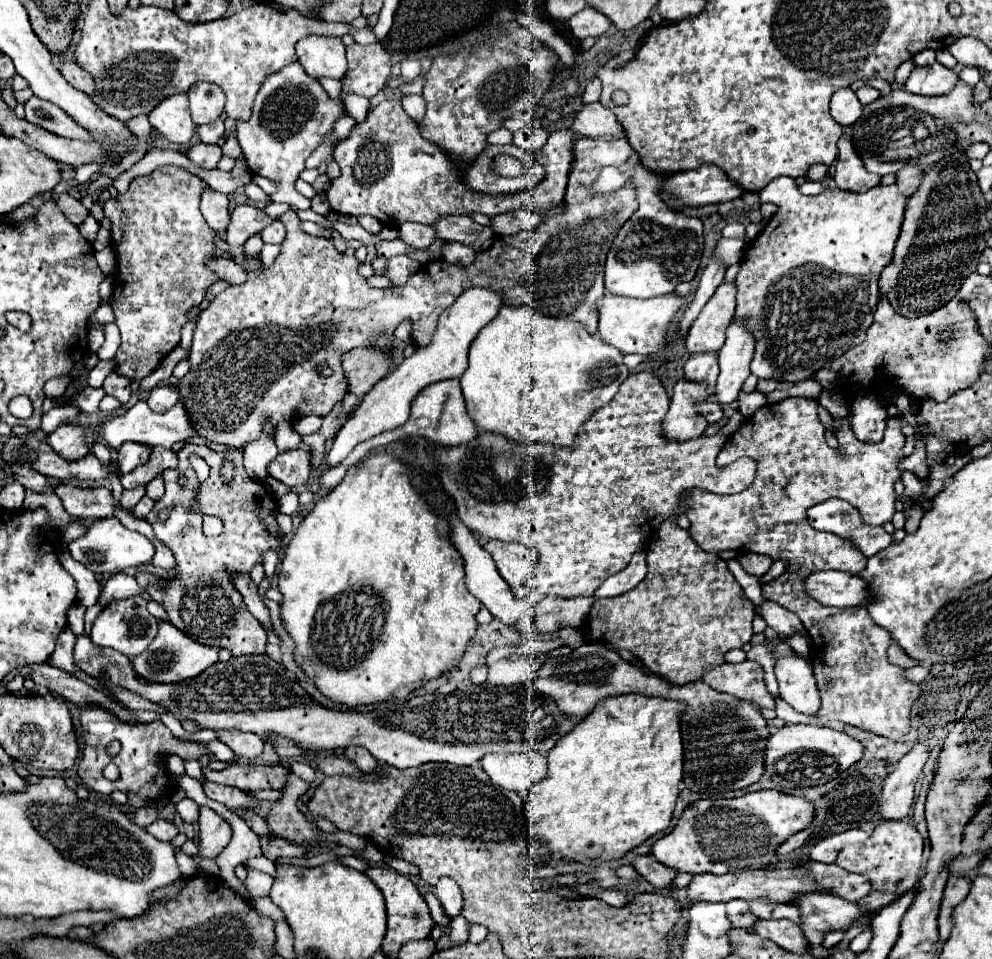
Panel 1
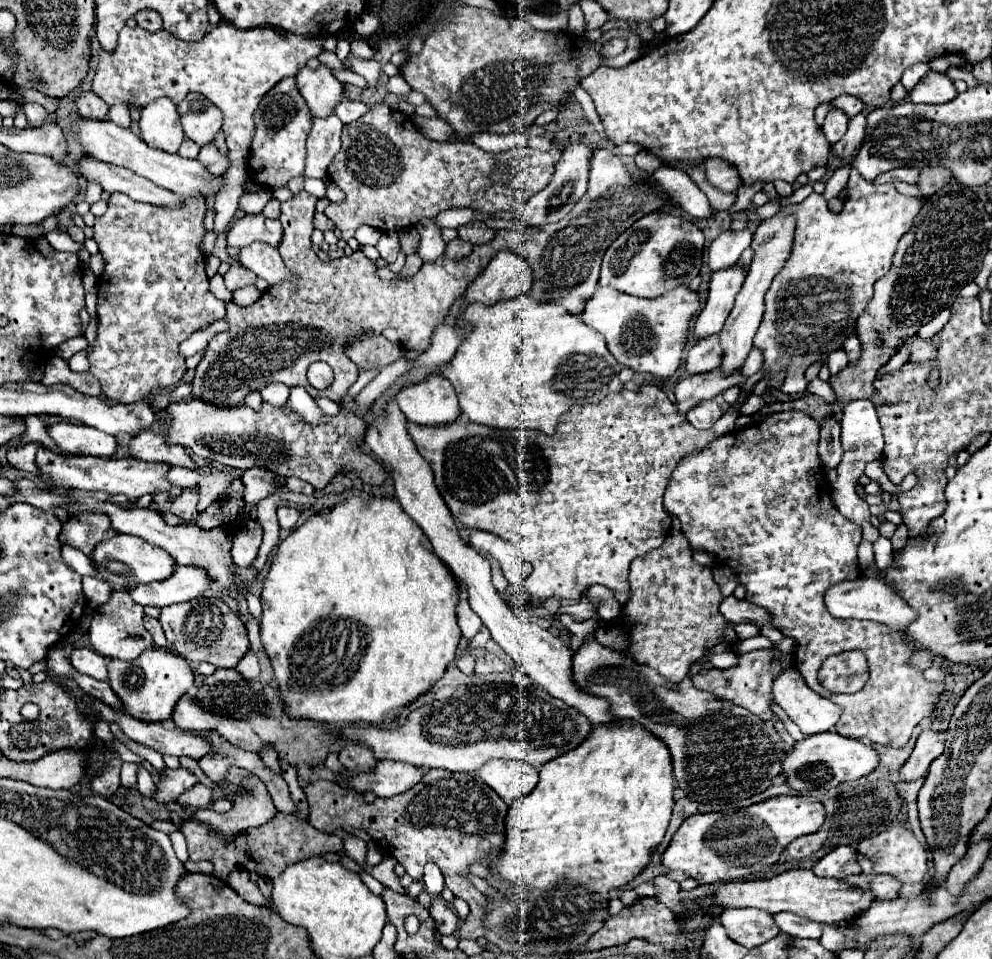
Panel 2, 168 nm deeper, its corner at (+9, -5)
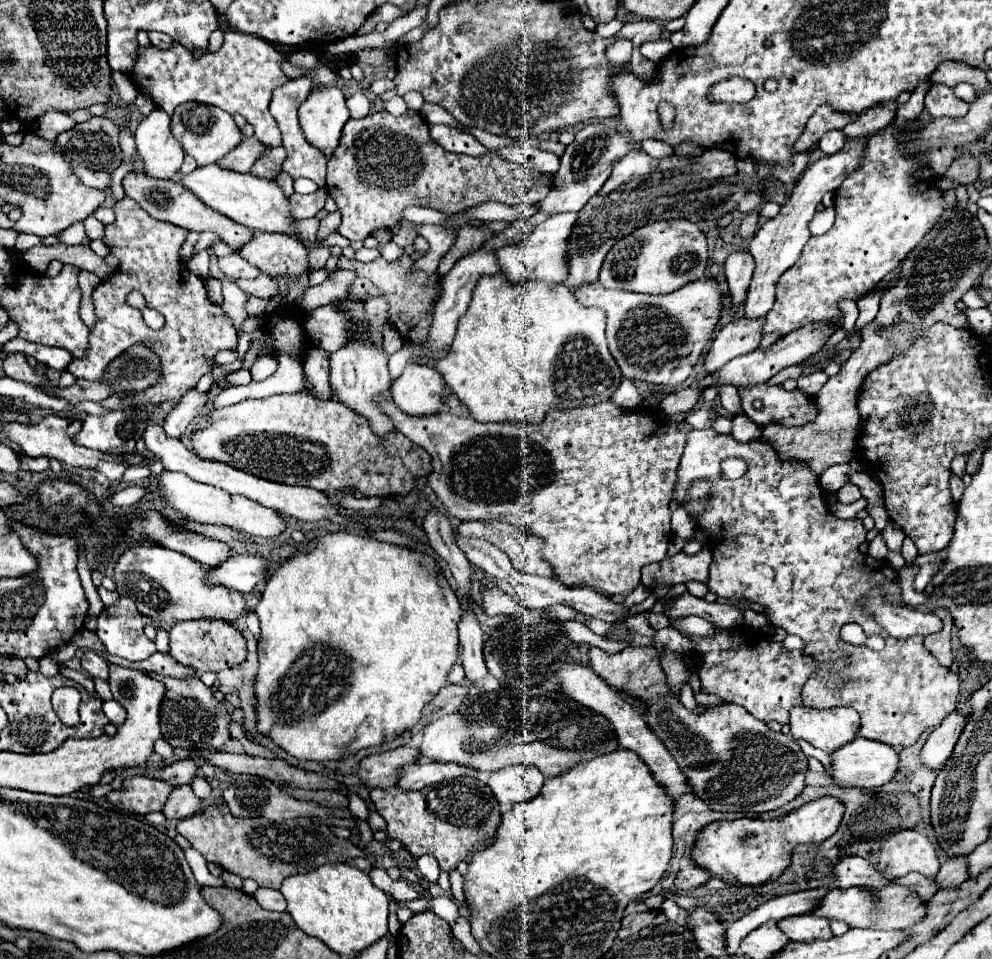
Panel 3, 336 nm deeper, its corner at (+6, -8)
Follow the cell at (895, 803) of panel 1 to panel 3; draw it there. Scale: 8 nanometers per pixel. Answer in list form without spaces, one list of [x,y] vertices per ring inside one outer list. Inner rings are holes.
[[[951,712],[943,724],[939,724],[929,738],[925,740],[923,748],[921,748],[921,762],[931,768],[931,770],[939,770],[945,766],[945,760],[949,758],[963,726],[965,726],[967,718],[961,712]]]

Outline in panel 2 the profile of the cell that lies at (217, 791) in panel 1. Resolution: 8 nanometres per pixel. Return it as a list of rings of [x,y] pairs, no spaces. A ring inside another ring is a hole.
[[[196,785],[196,787],[190,787],[188,791],[184,791],[176,803],[180,803],[182,807],[194,807],[194,809],[204,809],[204,807],[210,807],[212,803],[212,789],[206,787],[206,785]]]

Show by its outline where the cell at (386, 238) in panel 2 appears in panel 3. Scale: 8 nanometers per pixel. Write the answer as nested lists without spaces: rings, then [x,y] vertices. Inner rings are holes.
[[[401,228],[397,234],[393,234],[393,242],[395,242],[399,248],[405,248],[405,246],[409,246],[409,244],[413,242],[415,236],[417,236],[415,230],[411,230],[411,228]]]

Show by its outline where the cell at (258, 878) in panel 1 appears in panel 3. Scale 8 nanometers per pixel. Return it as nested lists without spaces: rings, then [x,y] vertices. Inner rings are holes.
[[[259,888],[253,898],[267,910],[273,910],[273,912],[285,912],[285,898],[281,896],[279,890],[271,890],[271,888]]]

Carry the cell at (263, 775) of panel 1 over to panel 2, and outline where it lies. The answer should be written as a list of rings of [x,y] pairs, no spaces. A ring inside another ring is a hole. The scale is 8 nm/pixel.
[[[164,769],[160,773],[152,799],[156,803],[170,803],[180,793],[184,793],[188,787],[192,787],[196,783],[198,783],[196,777],[192,773],[188,773],[188,769]]]

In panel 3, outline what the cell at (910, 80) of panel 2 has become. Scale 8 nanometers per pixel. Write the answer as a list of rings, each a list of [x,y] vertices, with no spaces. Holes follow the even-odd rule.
[[[927,80],[927,82],[923,82],[923,84],[919,84],[913,92],[911,92],[911,98],[909,98],[909,102],[907,104],[901,104],[899,106],[899,110],[897,110],[897,120],[895,120],[895,124],[897,124],[897,128],[887,128],[885,132],[879,132],[879,134],[873,134],[873,136],[869,136],[869,140],[867,140],[867,144],[865,144],[865,150],[863,150],[863,164],[857,168],[857,170],[853,170],[845,180],[843,180],[843,184],[837,188],[837,194],[835,194],[835,204],[839,204],[839,206],[835,206],[835,210],[837,210],[837,218],[835,218],[835,224],[833,224],[833,228],[827,232],[827,234],[823,234],[823,236],[811,236],[809,238],[809,242],[805,244],[805,248],[803,248],[803,252],[801,252],[801,258],[781,276],[781,280],[779,280],[779,284],[777,284],[777,300],[775,300],[775,306],[767,312],[767,316],[765,316],[765,322],[763,322],[763,334],[771,334],[771,332],[777,332],[777,334],[789,334],[789,332],[793,332],[793,330],[799,330],[799,328],[803,328],[803,326],[807,326],[807,324],[815,324],[815,322],[831,322],[831,324],[839,324],[841,322],[841,310],[839,310],[839,300],[843,300],[843,298],[853,298],[855,302],[857,300],[861,300],[863,296],[867,296],[867,294],[871,294],[873,290],[875,290],[875,286],[889,274],[889,272],[893,272],[897,266],[899,266],[899,262],[919,244],[919,240],[931,230],[931,226],[937,222],[937,218],[941,216],[941,212],[943,212],[943,196],[941,196],[941,192],[937,190],[937,184],[935,182],[915,182],[915,180],[911,180],[911,174],[913,172],[917,172],[919,168],[923,168],[923,166],[919,166],[919,164],[915,164],[915,162],[911,162],[909,158],[905,158],[905,154],[903,152],[897,152],[895,150],[895,130],[899,130],[901,126],[903,126],[903,122],[907,122],[907,120],[915,120],[919,114],[921,114],[921,110],[923,110],[923,98],[925,98],[925,94],[927,94],[927,90],[931,88],[931,80]]]

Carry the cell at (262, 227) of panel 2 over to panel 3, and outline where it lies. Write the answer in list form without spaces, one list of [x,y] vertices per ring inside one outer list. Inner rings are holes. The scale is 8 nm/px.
[[[255,232],[251,242],[243,244],[239,248],[239,254],[251,262],[251,266],[263,270],[265,274],[269,276],[285,276],[285,274],[297,274],[301,276],[301,280],[297,284],[293,284],[289,288],[289,304],[295,304],[299,306],[301,304],[301,298],[303,298],[303,292],[309,288],[309,282],[307,282],[307,274],[309,274],[309,266],[307,266],[307,248],[303,246],[303,242],[299,242],[295,236],[289,236],[289,234],[267,234],[267,232]]]

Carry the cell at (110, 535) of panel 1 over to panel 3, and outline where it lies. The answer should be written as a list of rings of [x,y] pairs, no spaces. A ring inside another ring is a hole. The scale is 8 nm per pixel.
[[[137,544],[137,546],[127,548],[115,564],[117,592],[121,596],[129,596],[137,604],[139,612],[153,618],[157,626],[173,626],[175,622],[193,620],[193,618],[225,618],[229,622],[235,622],[243,614],[243,608],[245,608],[241,594],[225,586],[207,586],[203,582],[203,574],[205,574],[205,568],[197,564],[193,558],[173,552],[169,548],[163,548],[163,546],[149,546],[149,544]]]

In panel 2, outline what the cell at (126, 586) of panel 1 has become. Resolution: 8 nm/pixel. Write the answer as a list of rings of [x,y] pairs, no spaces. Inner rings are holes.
[[[178,567],[172,579],[164,583],[150,583],[148,587],[132,589],[132,599],[140,605],[156,605],[166,607],[182,601],[190,601],[202,597],[212,587],[212,577],[202,567]]]

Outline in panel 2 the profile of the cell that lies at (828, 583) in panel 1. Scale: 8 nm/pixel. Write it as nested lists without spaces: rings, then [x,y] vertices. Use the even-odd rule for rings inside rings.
[[[880,575],[860,577],[854,581],[844,581],[844,583],[830,587],[828,595],[826,595],[826,607],[834,617],[868,619],[868,621],[884,623],[896,631],[904,631],[910,623],[914,623],[918,619],[918,613],[908,603],[904,603],[904,599]]]

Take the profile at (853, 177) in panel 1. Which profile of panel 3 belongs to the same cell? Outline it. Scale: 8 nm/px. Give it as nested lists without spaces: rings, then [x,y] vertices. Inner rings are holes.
[[[887,102],[883,106],[875,106],[863,114],[859,114],[853,122],[849,122],[843,132],[847,138],[867,138],[875,132],[879,132],[881,128],[885,128],[897,110],[897,102]]]

